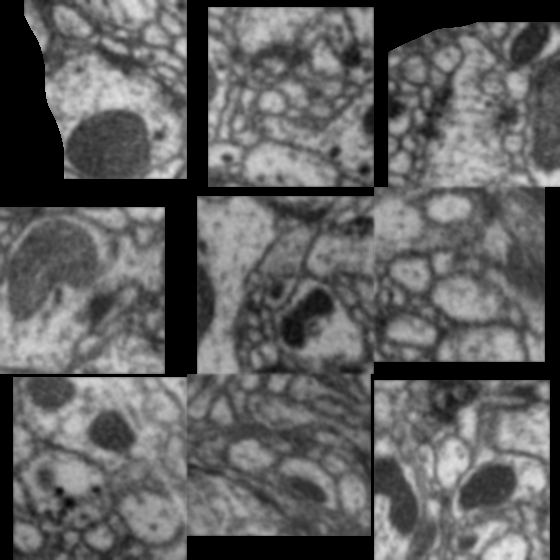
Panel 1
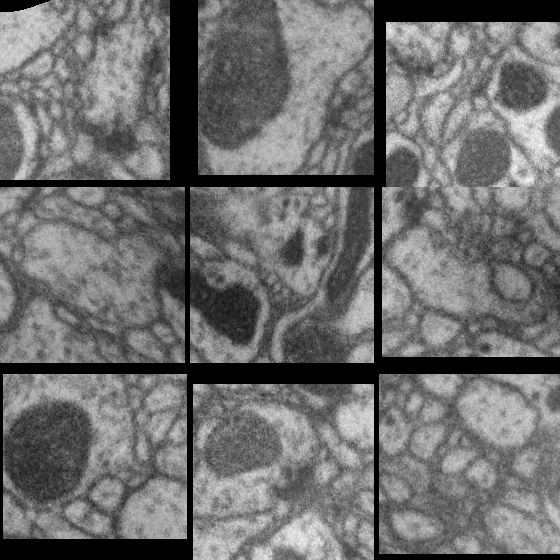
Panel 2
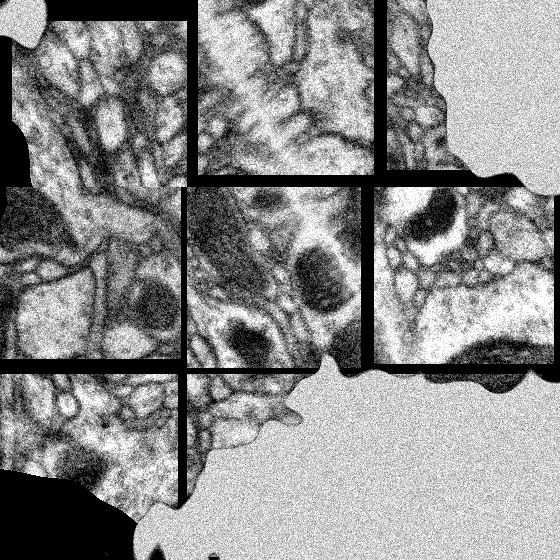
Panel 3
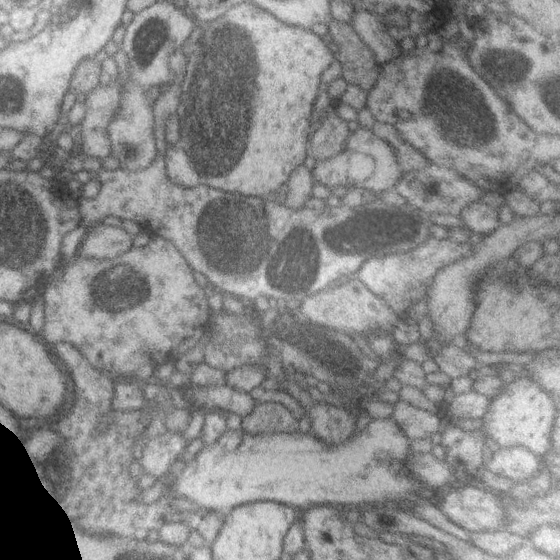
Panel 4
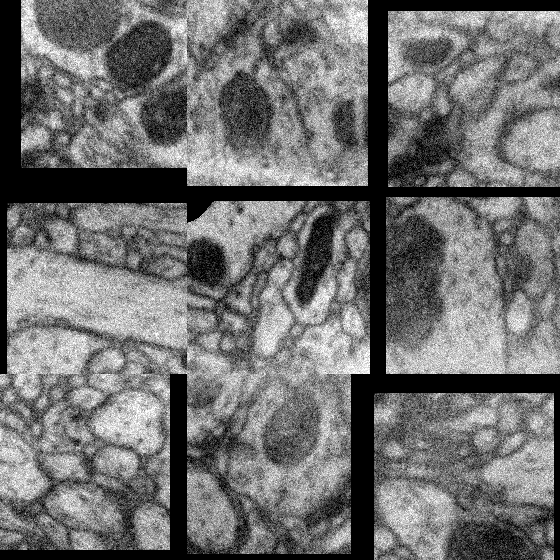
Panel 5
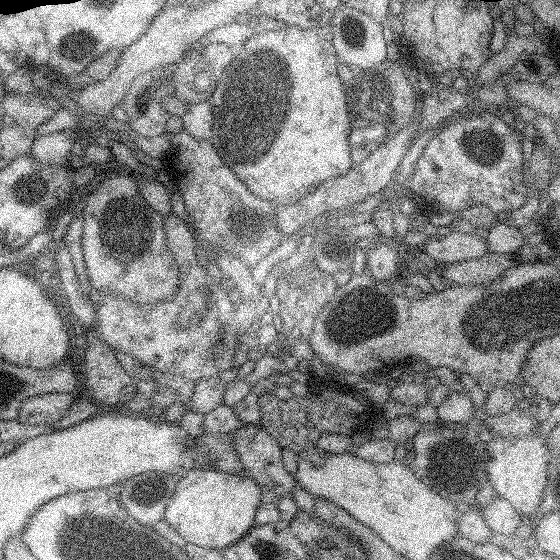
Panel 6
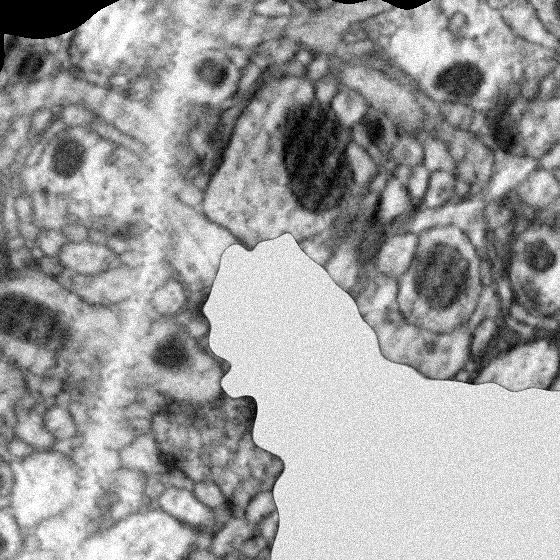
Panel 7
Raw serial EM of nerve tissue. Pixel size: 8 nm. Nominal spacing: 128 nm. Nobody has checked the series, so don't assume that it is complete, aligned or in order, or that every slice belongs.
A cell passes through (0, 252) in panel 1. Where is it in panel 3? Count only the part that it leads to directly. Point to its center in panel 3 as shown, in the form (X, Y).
(146, 399)

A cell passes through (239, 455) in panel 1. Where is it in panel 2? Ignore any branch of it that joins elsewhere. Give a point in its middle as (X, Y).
(412, 526)

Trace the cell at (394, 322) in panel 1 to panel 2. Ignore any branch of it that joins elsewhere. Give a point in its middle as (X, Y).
(436, 381)

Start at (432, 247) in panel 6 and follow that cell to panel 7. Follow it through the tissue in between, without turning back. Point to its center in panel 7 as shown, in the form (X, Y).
(84, 258)

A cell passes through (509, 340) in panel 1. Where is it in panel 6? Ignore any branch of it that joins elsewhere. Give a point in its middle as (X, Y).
(518, 468)

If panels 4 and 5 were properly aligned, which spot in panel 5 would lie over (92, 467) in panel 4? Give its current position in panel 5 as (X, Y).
(434, 438)

